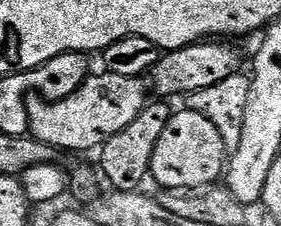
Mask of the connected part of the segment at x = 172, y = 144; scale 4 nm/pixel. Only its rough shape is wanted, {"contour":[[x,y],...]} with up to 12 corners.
{"contour":[[173,112],[154,147],[160,189],[217,184],[222,136],[210,119]]}

